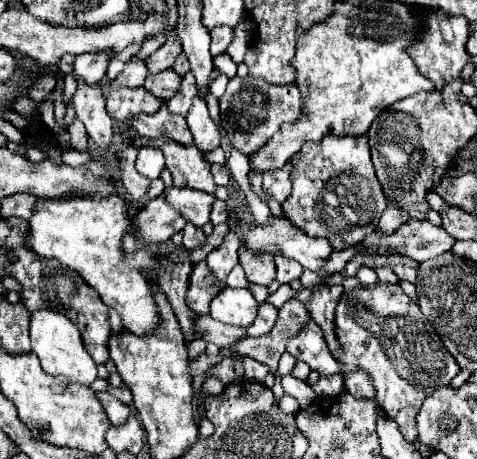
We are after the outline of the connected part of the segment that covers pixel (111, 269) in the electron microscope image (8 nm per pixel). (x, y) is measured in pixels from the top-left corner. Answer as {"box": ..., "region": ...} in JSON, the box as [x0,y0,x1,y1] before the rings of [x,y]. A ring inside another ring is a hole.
{"box":[25,196,159,334],"region":[[[119,196],[109,198],[39,198],[33,216],[29,218],[29,232],[25,246],[41,258],[55,258],[67,268],[75,270],[103,300],[105,306],[117,310],[123,326],[133,334],[145,334],[159,324],[157,304],[153,302],[149,278],[139,270],[149,268],[151,280],[157,278],[153,270],[153,246],[141,246],[131,256],[121,252],[121,240],[131,230],[125,200]]]}

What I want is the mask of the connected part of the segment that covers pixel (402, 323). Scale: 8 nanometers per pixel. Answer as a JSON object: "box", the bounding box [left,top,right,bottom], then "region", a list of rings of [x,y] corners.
{"box":[333,282,459,442],"region":[[[379,282],[373,286],[357,286],[353,292],[341,296],[337,302],[335,332],[341,348],[333,352],[333,356],[341,362],[341,376],[355,370],[367,372],[375,388],[377,404],[397,422],[405,440],[415,442],[415,416],[423,400],[437,388],[447,386],[459,372],[459,364],[449,354],[431,322],[397,284]]]}

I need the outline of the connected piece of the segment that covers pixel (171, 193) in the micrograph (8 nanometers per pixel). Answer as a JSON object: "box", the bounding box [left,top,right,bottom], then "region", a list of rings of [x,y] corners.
{"box":[163,188,213,228],"region":[[[165,188],[163,192],[165,200],[193,226],[201,228],[203,224],[209,222],[209,214],[211,214],[211,204],[213,204],[213,196],[207,192],[199,192],[193,188]]]}

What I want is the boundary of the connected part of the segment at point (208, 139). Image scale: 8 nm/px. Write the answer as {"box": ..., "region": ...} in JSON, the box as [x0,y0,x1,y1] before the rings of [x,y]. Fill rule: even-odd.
{"box":[187,96,221,152],"region":[[[201,96],[193,98],[193,106],[191,106],[189,114],[187,114],[187,126],[191,130],[193,144],[201,152],[211,152],[211,150],[219,148],[219,144],[221,144],[219,128],[211,120],[209,110],[205,106],[205,100]]]}

